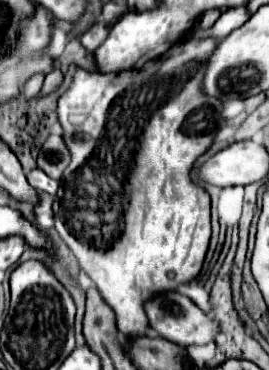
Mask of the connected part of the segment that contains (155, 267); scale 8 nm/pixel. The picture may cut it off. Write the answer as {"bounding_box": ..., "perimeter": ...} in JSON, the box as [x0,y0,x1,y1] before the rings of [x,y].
{"bounding_box":[54,38,222,338],"perimeter":[[[194,38],[188,42],[178,42],[162,56],[146,62],[142,68],[126,70],[120,74],[96,74],[96,72],[86,72],[82,68],[78,68],[78,72],[72,80],[72,86],[58,100],[58,118],[64,128],[64,142],[68,146],[68,150],[72,152],[72,162],[64,170],[62,180],[60,180],[60,190],[56,196],[58,200],[56,200],[56,208],[54,208],[54,214],[56,214],[54,228],[56,228],[58,236],[66,242],[66,246],[74,252],[80,268],[98,286],[104,302],[114,310],[118,330],[126,338],[142,336],[150,328],[148,316],[144,312],[144,304],[154,294],[176,290],[180,284],[194,280],[202,270],[202,262],[204,262],[208,242],[210,242],[210,196],[204,188],[192,184],[190,170],[192,170],[192,164],[198,160],[198,156],[202,156],[212,146],[212,140],[214,140],[214,134],[218,128],[218,120],[222,114],[222,100],[208,102],[208,96],[204,94],[204,90],[200,86],[202,78],[204,78],[204,70],[208,66],[208,60],[210,60],[212,52],[216,50],[216,46],[218,46],[216,38]]]}

